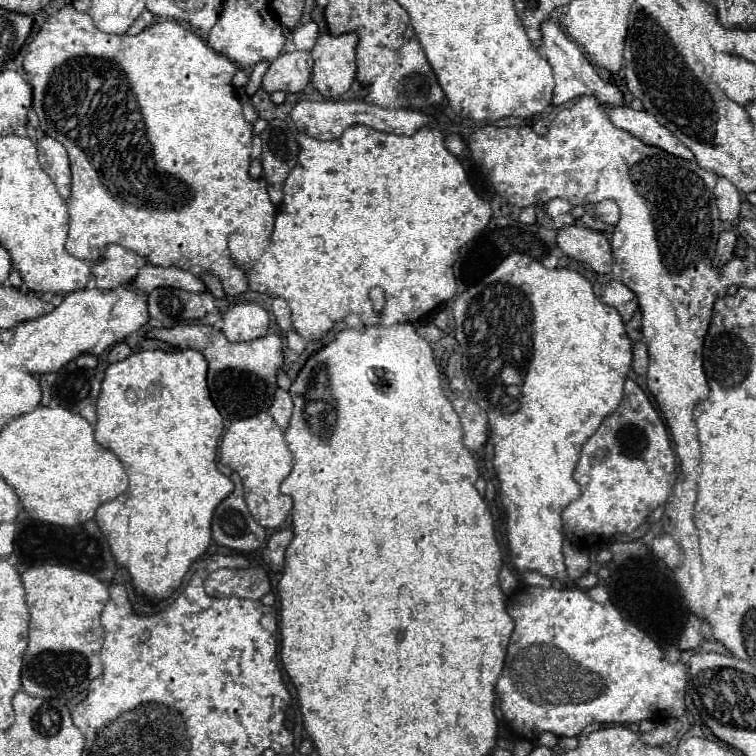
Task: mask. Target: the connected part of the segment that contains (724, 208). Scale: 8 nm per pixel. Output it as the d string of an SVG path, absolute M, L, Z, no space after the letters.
M719 178L717 186L715 186L715 200L717 200L721 220L739 218L741 196L739 196L739 190L733 186L733 182L729 182L727 178Z

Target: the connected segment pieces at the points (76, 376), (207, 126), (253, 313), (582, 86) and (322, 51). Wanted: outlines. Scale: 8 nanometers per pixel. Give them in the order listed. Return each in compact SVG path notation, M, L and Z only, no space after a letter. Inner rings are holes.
M73 364L59 370L57 380L51 386L51 400L59 406L81 414L91 424L97 420L95 402L101 394L101 382L97 380L93 370L77 368Z
M63 6L53 16L49 16L35 38L29 42L25 56L23 56L23 70L25 80L33 88L33 110L39 116L41 130L59 140L71 160L71 172L73 172L73 186L71 196L67 198L69 208L69 236L67 236L67 250L69 254L95 262L105 252L107 244L121 244L127 250L137 252L139 256L147 258L155 266L177 266L189 272L195 272L199 276L213 274L223 282L223 290L227 296L239 296L249 288L249 270L253 268L255 260L265 252L265 248L271 243L272 232L275 224L275 216L280 207L273 206L267 194L267 182L263 178L251 178L249 176L249 164L251 164L251 140L253 140L253 126L243 118L241 112L241 96L231 84L233 74L237 72L237 64L215 52L207 42L203 42L193 30L185 28L183 24L175 20L163 20L155 22L143 32L129 36L129 34L105 34L99 28L95 28L91 16L87 12L77 12L73 6ZM231 234L240 234L239 248L246 249L251 258L250 268L239 268L235 260L229 256L227 238Z
M255 302L233 304L221 320L221 330L231 342L249 342L269 332L269 312Z
M547 20L543 22L541 26L541 52L543 56L549 60L551 68L553 68L553 76L555 76L555 92L553 92L553 100L551 104L553 106L559 106L559 104L565 104L565 102L571 102L575 100L577 96L595 96L599 102L605 102L607 106L619 106L619 104L625 104L623 102L623 92L609 84L609 82L603 82L599 78L599 74L595 72L593 64L587 60L585 52L581 50L579 44L575 44L575 40L571 40L563 28L559 24L555 24L553 20Z
M325 32L317 38L317 44L311 50L311 56L315 60L313 84L325 98L343 96L351 88L351 84L355 82L355 46L357 46L355 34L331 36L329 32Z

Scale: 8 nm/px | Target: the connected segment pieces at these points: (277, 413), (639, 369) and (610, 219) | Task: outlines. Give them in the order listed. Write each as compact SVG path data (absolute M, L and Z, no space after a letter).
M279 388L279 390L275 392L275 396L273 396L273 402L271 402L271 406L269 406L267 412L275 418L275 422L277 422L281 428L287 428L287 422L289 422L291 412L293 412L293 402L291 402L289 392L285 392L285 390Z
M635 342L633 346L633 372L635 374L645 374L649 364L649 352L643 342Z
M603 200L603 202L595 204L595 214L605 224L617 224L617 220L619 220L619 206L613 200Z

